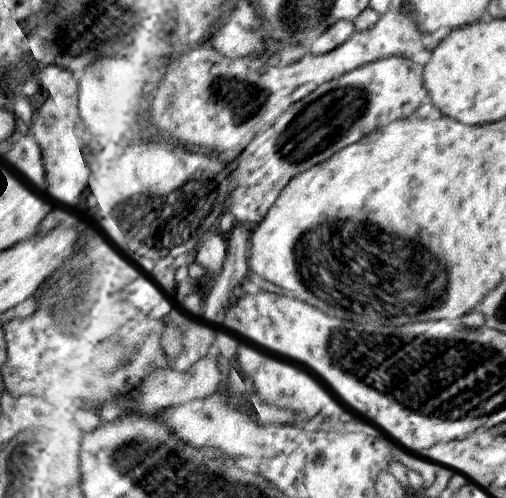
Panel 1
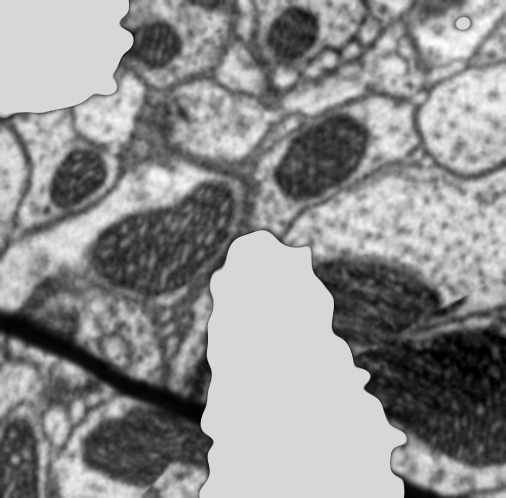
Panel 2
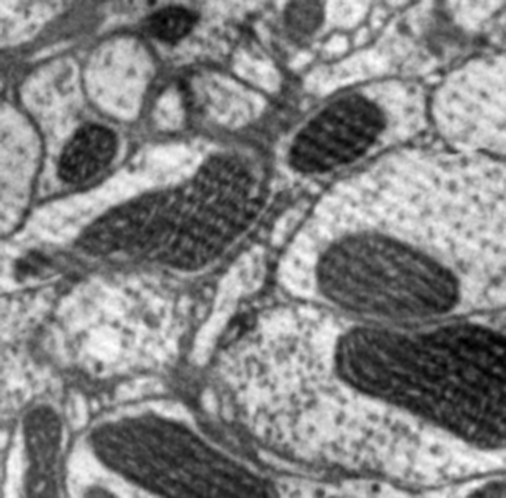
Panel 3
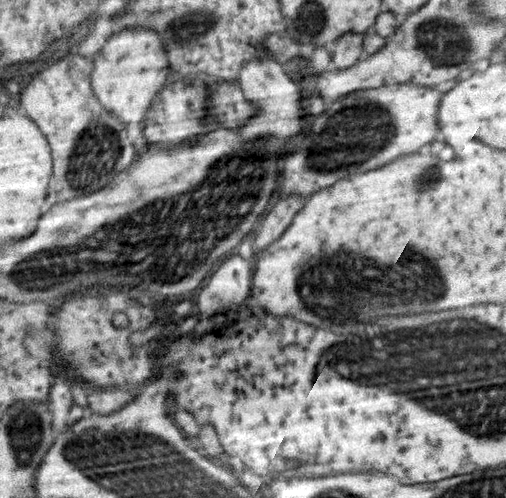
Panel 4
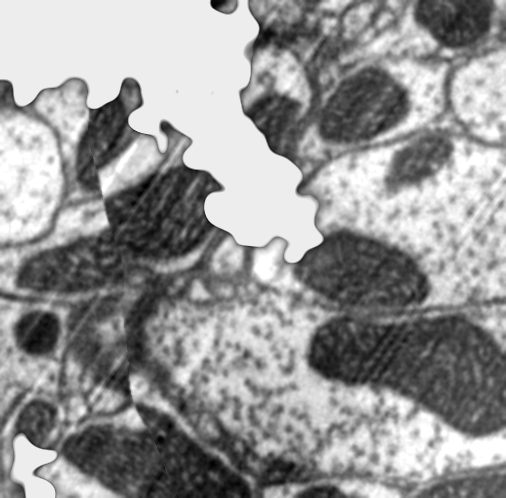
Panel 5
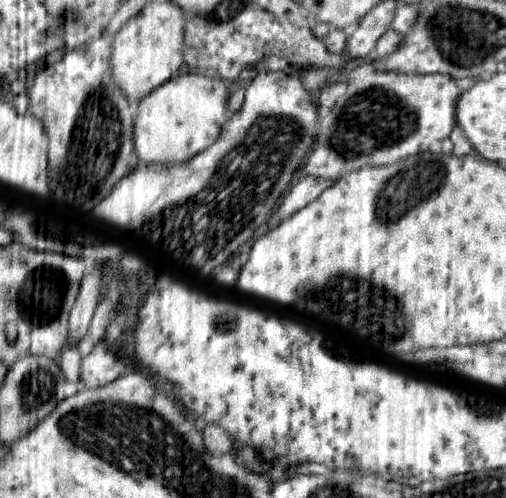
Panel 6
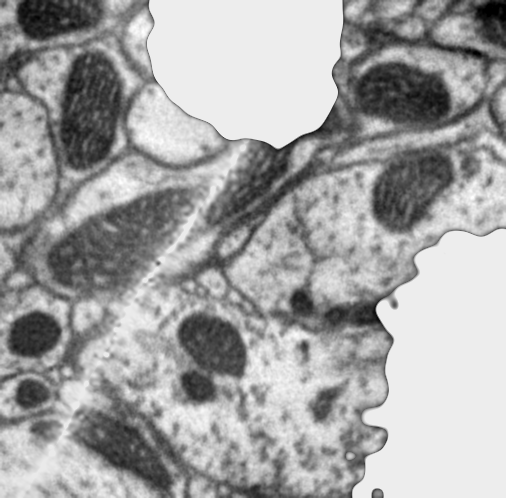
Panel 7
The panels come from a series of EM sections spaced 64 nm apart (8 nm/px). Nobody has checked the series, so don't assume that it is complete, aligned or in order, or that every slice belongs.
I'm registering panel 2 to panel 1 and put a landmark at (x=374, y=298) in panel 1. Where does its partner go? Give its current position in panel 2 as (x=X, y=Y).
(x=373, y=326)

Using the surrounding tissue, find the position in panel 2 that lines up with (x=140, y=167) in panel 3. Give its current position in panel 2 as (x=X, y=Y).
(x=134, y=183)

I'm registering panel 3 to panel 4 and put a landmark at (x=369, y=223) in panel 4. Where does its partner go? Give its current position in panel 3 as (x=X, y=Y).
(x=386, y=209)

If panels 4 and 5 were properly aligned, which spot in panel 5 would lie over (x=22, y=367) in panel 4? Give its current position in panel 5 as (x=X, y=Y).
(x=32, y=369)

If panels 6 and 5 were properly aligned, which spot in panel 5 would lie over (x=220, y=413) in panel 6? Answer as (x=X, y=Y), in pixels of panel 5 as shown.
(x=209, y=417)

